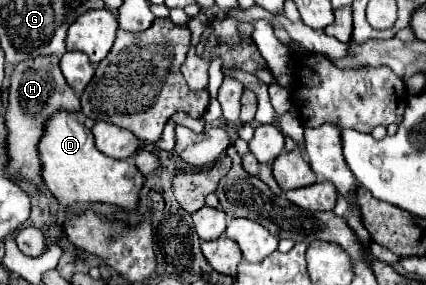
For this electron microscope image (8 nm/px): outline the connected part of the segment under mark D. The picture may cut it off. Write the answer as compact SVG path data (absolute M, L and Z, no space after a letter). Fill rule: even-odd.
M56 112L46 124L46 132L38 144L42 158L42 178L56 200L72 210L74 204L110 204L124 210L136 210L144 178L134 164L108 158L92 140L90 130L84 126L82 114Z

